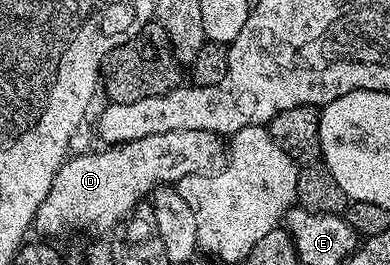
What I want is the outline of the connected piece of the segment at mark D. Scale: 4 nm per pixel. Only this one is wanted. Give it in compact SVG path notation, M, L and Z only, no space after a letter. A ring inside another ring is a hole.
M193 128L157 132L141 136L141 140L111 144L103 149L107 150L68 157L57 172L53 188L49 188L49 196L41 200L41 208L37 208L33 223L44 239L55 240L58 234L79 229L99 234L95 236L106 235L114 231L156 187L206 175L225 158L225 142L220 135Z

